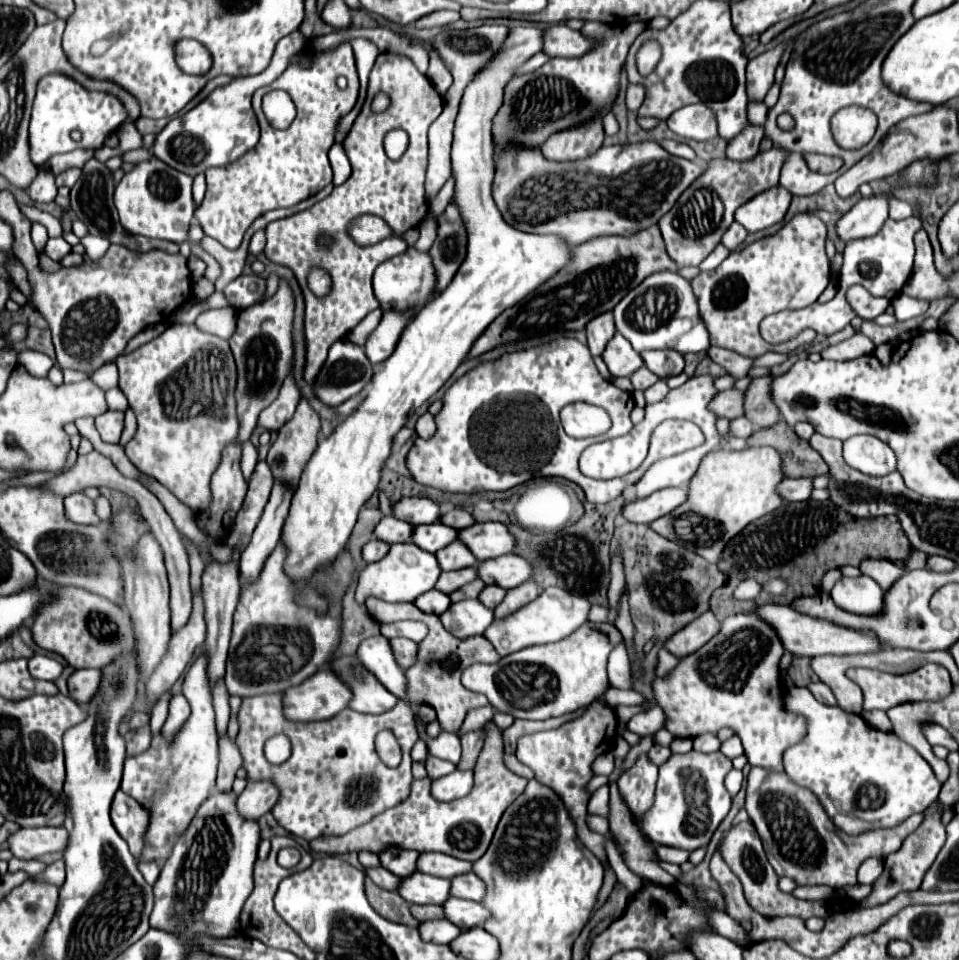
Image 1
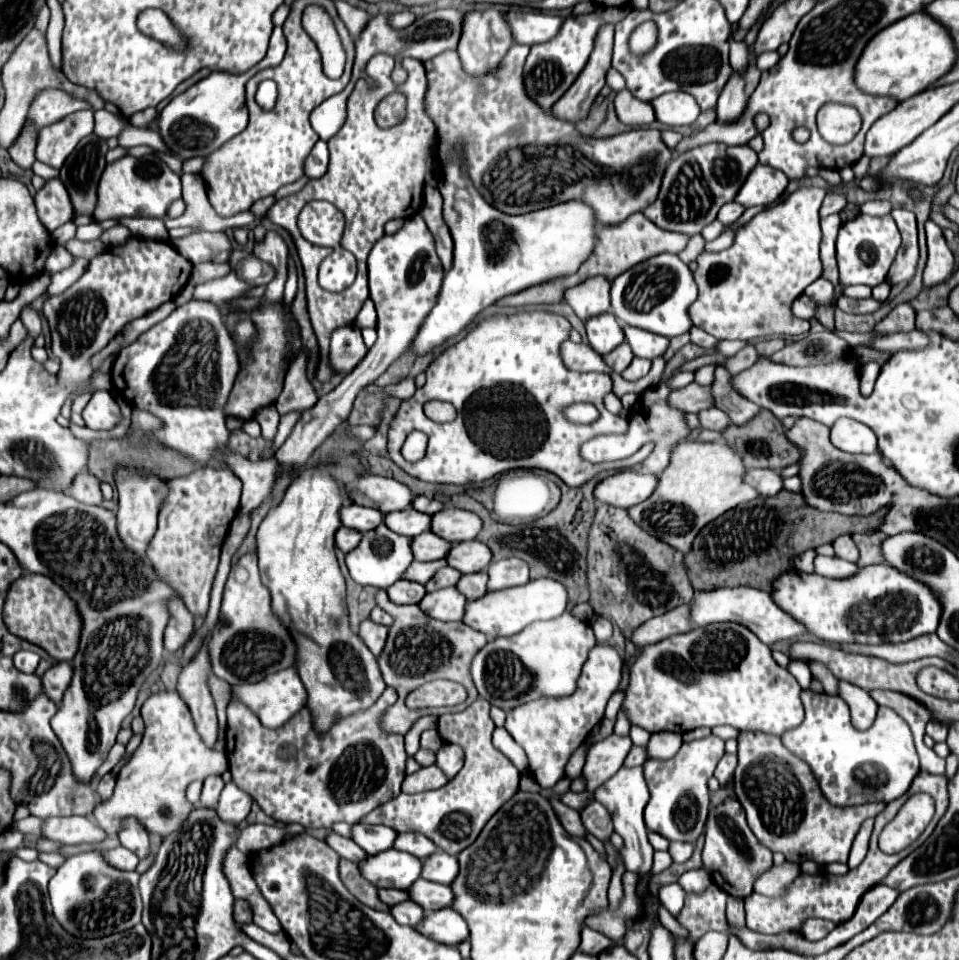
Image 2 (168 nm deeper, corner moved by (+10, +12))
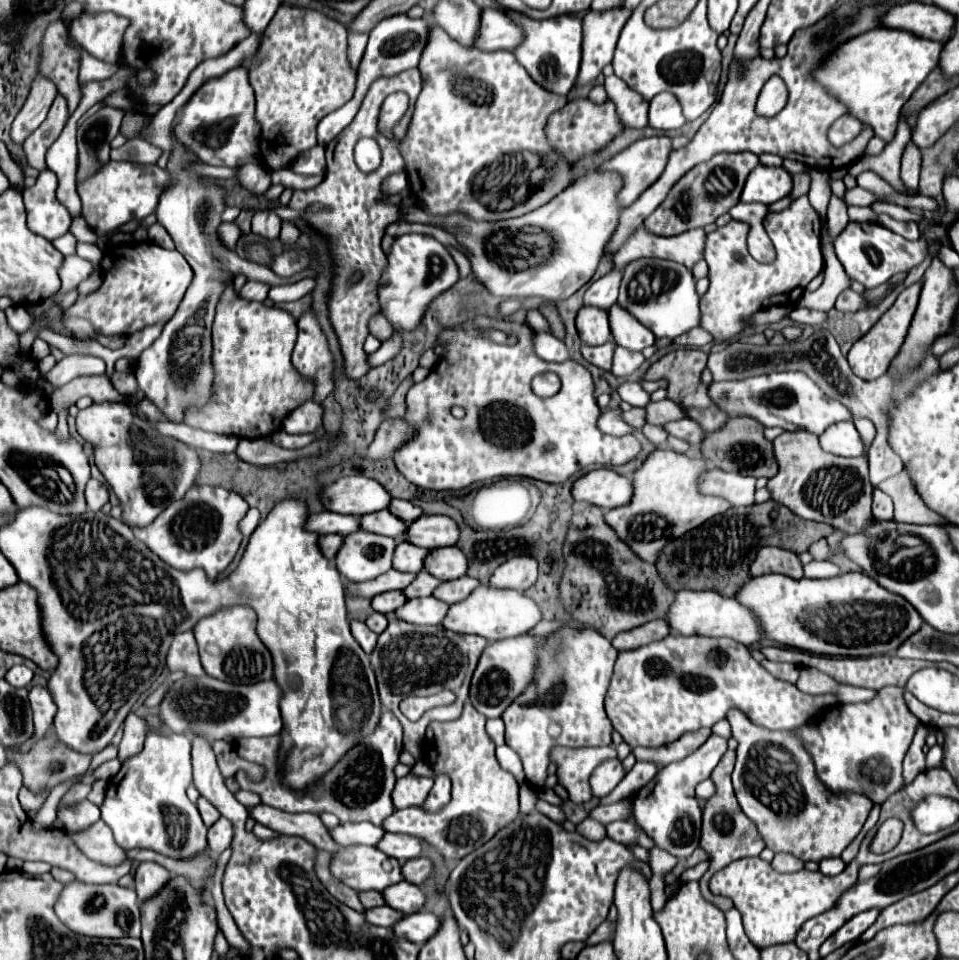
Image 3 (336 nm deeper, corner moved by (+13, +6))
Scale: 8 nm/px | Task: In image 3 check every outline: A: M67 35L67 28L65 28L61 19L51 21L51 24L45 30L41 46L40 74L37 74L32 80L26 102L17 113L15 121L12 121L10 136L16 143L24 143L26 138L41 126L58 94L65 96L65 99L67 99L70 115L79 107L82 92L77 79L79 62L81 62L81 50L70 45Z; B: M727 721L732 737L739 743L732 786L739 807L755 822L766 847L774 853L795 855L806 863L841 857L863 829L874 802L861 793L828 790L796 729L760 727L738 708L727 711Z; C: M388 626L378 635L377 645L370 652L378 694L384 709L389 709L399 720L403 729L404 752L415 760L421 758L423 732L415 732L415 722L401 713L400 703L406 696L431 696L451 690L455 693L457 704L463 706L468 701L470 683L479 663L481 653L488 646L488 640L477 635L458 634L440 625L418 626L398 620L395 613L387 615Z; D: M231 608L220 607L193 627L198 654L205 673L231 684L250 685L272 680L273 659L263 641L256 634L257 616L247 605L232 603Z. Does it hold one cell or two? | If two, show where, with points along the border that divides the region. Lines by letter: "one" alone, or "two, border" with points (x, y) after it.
A: two, border (40, 73), (42, 72), (46, 75), (60, 93)
B: one
C: one
D: one

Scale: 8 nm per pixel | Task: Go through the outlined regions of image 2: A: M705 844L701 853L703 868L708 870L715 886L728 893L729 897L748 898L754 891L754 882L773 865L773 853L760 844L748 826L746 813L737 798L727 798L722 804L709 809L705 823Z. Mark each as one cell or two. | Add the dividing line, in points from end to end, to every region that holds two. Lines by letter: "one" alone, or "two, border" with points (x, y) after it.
A: one

